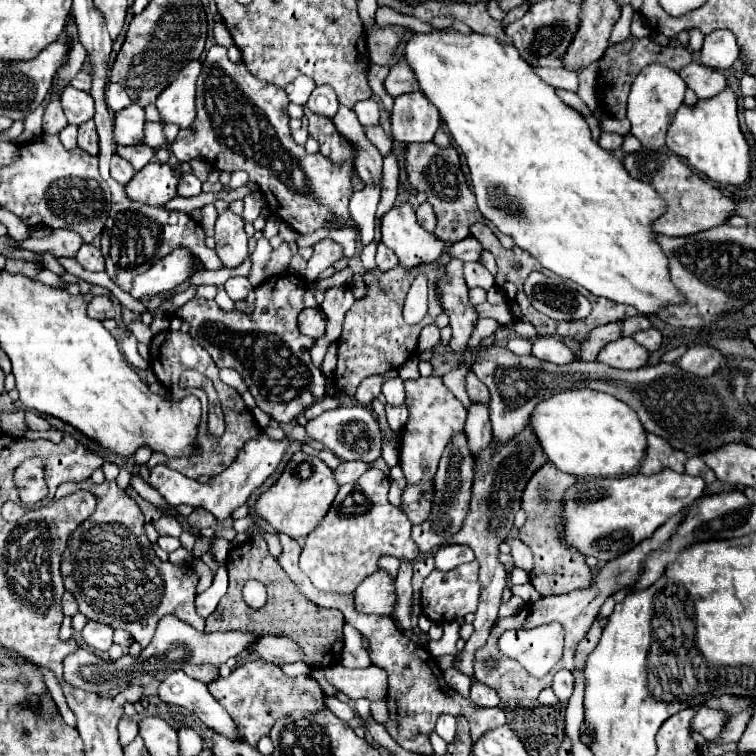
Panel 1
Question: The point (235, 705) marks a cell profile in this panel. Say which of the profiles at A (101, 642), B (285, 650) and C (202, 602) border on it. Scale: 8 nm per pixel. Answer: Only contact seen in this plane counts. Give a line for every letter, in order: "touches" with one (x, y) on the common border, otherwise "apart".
A: apart
B: touches (267, 661)
C: apart

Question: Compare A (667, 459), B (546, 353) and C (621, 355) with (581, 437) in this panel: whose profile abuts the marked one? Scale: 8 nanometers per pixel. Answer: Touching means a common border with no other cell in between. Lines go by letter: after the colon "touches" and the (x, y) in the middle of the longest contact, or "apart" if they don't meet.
A: touches (644, 452)
B: apart
C: apart

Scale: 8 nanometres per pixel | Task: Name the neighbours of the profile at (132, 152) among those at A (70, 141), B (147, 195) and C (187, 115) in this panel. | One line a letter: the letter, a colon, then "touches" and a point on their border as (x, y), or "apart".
A: apart
B: touches (145, 165)
C: apart

